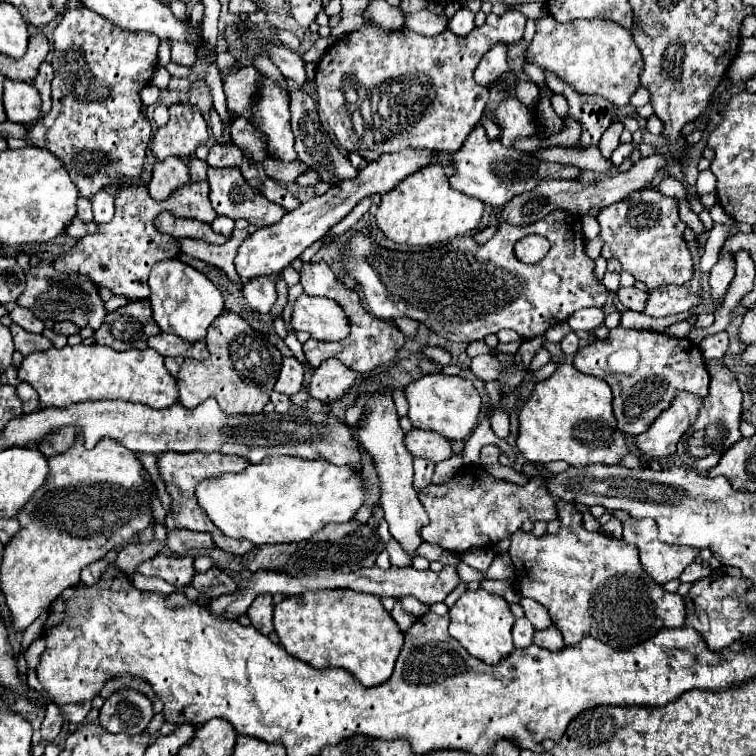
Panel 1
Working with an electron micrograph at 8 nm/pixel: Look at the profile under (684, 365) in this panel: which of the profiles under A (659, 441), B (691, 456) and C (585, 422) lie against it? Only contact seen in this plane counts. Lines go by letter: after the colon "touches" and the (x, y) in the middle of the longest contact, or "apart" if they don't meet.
A: touches (669, 405)
B: touches (709, 380)
C: touches (611, 392)

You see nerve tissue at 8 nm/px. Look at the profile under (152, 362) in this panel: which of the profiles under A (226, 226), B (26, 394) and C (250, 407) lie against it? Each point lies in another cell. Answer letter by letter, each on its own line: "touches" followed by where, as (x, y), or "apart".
A: apart
B: touches (35, 390)
C: touches (178, 389)

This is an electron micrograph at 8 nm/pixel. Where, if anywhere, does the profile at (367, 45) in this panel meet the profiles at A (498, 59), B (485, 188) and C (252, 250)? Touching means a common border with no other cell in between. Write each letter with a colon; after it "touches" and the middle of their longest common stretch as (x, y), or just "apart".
A: touches (479, 63)
B: touches (465, 140)
C: touches (402, 150)

